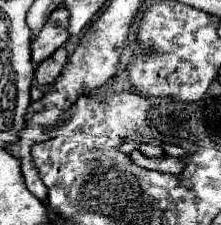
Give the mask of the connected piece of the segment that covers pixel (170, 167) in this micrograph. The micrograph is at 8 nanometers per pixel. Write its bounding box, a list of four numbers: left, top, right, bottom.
[129,150,185,179]

